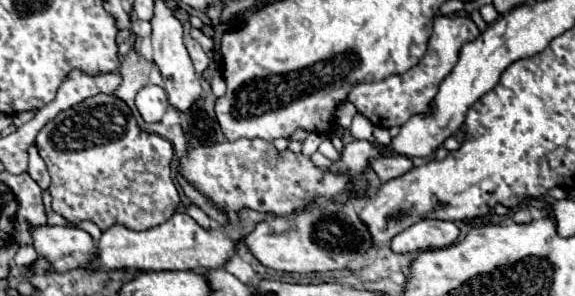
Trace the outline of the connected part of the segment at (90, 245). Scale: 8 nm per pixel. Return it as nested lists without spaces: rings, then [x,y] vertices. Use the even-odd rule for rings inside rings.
[[[38,225],[30,227],[34,249],[40,255],[48,255],[56,263],[56,271],[72,271],[88,263],[88,255],[96,251],[94,239],[80,227]]]

